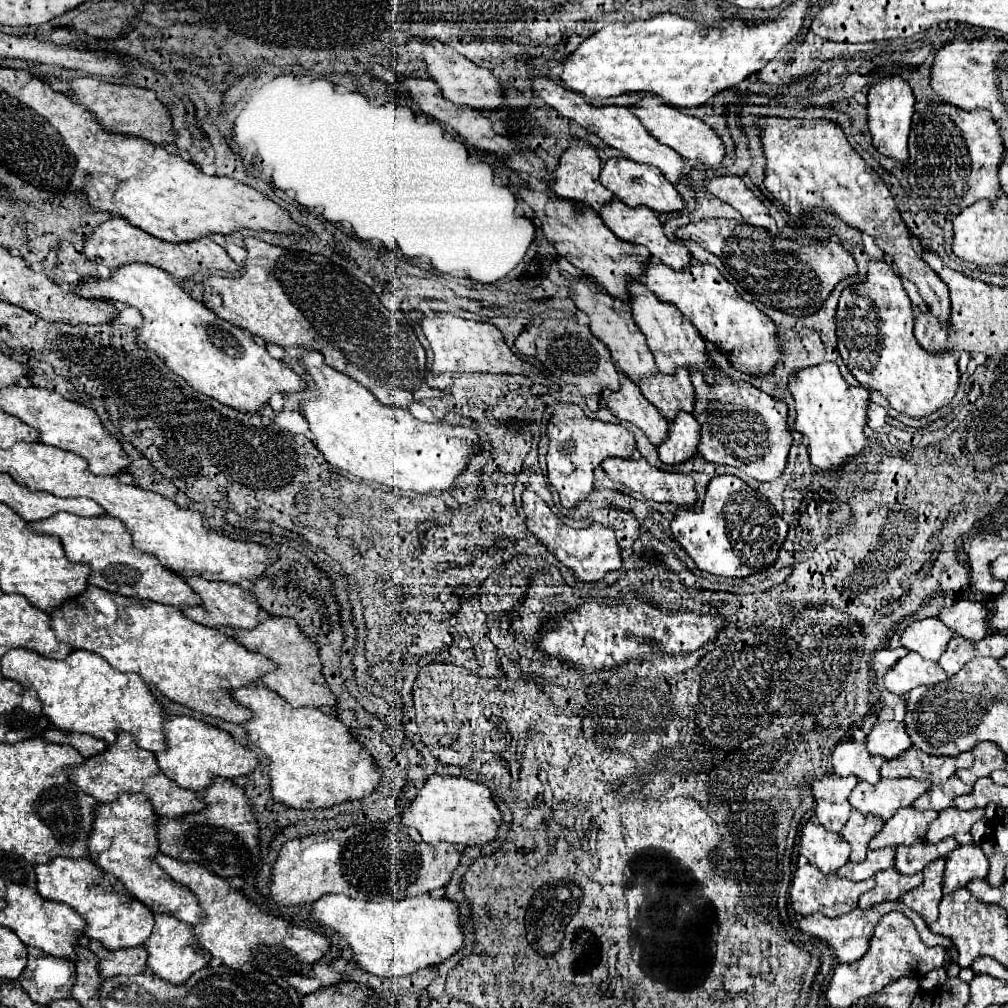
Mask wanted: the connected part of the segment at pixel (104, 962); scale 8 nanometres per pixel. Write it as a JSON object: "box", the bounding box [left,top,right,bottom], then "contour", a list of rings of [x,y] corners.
{"box":[87,940,147,978],"contour":[[[89,940],[87,948],[99,958],[99,974],[103,978],[117,976],[117,974],[139,974],[145,970],[147,950],[143,946],[137,948],[121,948],[121,950],[103,950],[99,942]]]}

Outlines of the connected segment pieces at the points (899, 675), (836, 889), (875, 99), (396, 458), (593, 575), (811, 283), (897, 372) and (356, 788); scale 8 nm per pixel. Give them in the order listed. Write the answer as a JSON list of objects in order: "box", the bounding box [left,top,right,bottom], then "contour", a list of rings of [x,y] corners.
[{"box":[883,652,947,694],"contour":[[[909,652],[885,676],[883,684],[893,694],[907,694],[915,686],[933,686],[945,682],[947,676],[937,662],[927,662],[919,654]]]},{"box":[789,864,875,918],"contour":[[[805,864],[805,866],[797,868],[795,874],[793,874],[789,898],[791,898],[791,906],[793,906],[793,910],[797,914],[815,914],[815,912],[821,912],[825,916],[835,918],[839,914],[847,914],[847,912],[855,910],[859,896],[863,892],[871,890],[873,886],[875,886],[873,878],[869,878],[865,882],[851,882],[851,880],[845,880],[845,878],[837,878],[835,874],[823,874],[815,866]]]},{"box":[867,76,915,164],"contour":[[[881,76],[877,78],[871,88],[869,88],[869,100],[867,100],[867,110],[869,110],[869,130],[873,138],[873,146],[885,154],[895,158],[901,164],[907,164],[907,136],[911,130],[911,116],[915,110],[915,96],[907,80],[901,76]]]},{"box":[301,350,477,492],"contour":[[[301,350],[301,364],[305,372],[311,376],[317,388],[317,396],[311,400],[301,402],[301,414],[309,422],[309,430],[315,436],[317,450],[325,456],[325,460],[333,466],[339,466],[341,470],[361,476],[361,480],[371,480],[385,484],[389,488],[401,488],[401,490],[413,490],[413,492],[433,492],[433,490],[449,490],[453,488],[453,480],[457,474],[465,470],[465,464],[469,462],[471,446],[477,442],[477,432],[467,426],[453,426],[447,422],[421,422],[409,414],[409,410],[385,406],[381,404],[367,388],[351,380],[349,376],[329,368],[323,362],[323,354],[315,350]]]},{"box":[523,490,621,582],"contour":[[[525,490],[523,492],[523,508],[527,516],[527,528],[549,548],[549,552],[555,554],[557,560],[561,560],[565,566],[569,566],[577,580],[583,582],[597,582],[607,572],[621,568],[621,556],[619,546],[615,540],[615,534],[611,528],[605,528],[601,524],[591,524],[589,528],[569,528],[565,526],[547,506],[545,500],[541,500],[535,492]]]},{"box":[677,218,857,316],"contour":[[[707,218],[691,222],[679,228],[677,236],[683,240],[693,240],[711,254],[719,256],[729,276],[757,302],[793,316],[819,310],[839,280],[857,274],[853,256],[843,248],[841,242],[837,242],[837,238],[773,236],[771,242],[771,236],[765,232],[765,228],[749,224],[737,226],[737,222],[729,218]]]},{"box":[837,260,959,418],"contour":[[[869,260],[867,278],[841,292],[837,306],[837,346],[845,366],[867,390],[877,390],[887,402],[913,418],[927,416],[949,404],[959,386],[957,358],[951,352],[929,352],[913,336],[911,300],[885,260]]]},{"box":[229,682,381,808],"contour":[[[255,682],[229,694],[253,714],[243,728],[249,744],[257,746],[269,760],[273,800],[291,808],[329,808],[345,800],[363,798],[379,784],[381,772],[373,764],[373,758],[335,716],[319,708],[293,708],[279,694]]]}]

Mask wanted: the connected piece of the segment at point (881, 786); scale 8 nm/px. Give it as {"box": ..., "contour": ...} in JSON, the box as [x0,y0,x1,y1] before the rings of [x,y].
{"box":[849,778,929,820],"contour":[[[881,778],[877,784],[859,782],[849,794],[849,804],[861,814],[887,820],[897,808],[911,806],[911,802],[927,790],[929,782],[917,782],[915,778]]]}

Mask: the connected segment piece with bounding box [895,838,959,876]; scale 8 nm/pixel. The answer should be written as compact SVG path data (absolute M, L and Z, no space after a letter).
M945 838L937 844L915 844L915 846L897 846L895 848L895 870L905 876L913 876L923 870L927 862L947 856L959 844L953 838Z

